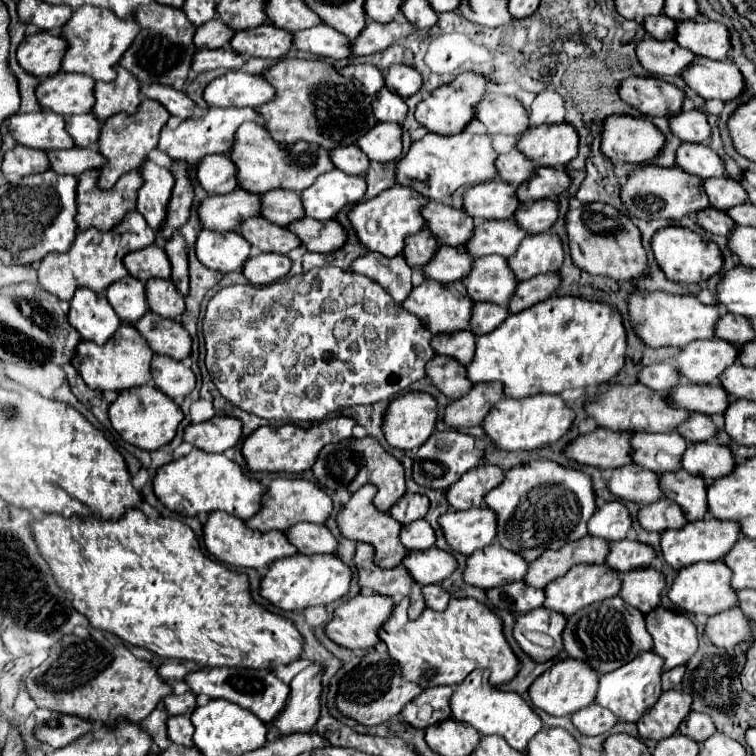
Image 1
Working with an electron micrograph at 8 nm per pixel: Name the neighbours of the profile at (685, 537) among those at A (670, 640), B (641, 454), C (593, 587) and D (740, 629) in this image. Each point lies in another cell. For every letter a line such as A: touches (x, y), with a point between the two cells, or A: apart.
A: apart
B: apart
C: apart
D: apart

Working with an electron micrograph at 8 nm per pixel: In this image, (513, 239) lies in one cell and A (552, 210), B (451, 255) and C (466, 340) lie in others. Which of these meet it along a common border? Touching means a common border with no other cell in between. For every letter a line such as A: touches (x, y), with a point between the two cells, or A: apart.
A: touches (520, 226)
B: touches (470, 252)
C: apart

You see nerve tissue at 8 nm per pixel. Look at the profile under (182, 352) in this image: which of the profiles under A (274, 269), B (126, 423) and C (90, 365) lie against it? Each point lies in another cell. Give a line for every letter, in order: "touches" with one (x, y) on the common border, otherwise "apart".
A: apart
B: apart
C: touches (144, 338)

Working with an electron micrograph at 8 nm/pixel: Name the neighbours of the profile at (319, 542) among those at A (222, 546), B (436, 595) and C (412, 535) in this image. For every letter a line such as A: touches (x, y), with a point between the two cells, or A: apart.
A: touches (291, 542)
B: apart
C: apart

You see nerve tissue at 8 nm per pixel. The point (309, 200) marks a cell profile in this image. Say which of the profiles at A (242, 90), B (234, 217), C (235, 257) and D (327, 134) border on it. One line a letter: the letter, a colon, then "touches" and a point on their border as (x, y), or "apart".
A: apart
B: apart
C: apart
D: apart

